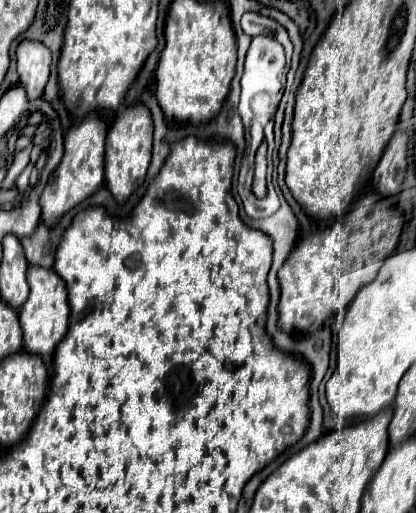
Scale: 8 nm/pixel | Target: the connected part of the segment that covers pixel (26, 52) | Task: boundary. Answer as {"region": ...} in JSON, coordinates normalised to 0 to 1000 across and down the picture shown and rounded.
{"region":[[[55,78],[41,90],[41,140],[46,160],[65,179],[70,195],[99,191],[108,160],[118,152],[123,101],[89,78]]]}

